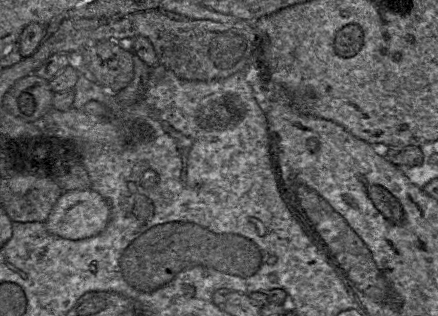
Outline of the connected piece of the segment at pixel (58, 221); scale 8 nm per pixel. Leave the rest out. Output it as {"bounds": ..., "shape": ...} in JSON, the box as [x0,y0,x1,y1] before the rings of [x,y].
{"bounds":[44,190,110,240],"shape":[[[94,190],[64,191],[44,224],[52,235],[81,240],[100,234],[110,215],[109,204]]]}

